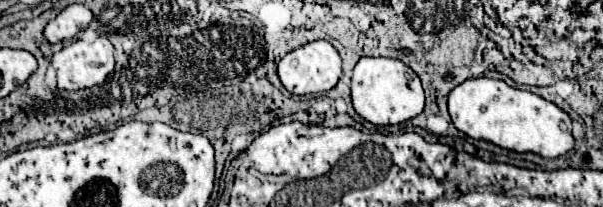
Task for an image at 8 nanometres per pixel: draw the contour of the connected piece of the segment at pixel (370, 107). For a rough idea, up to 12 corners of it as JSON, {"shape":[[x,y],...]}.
{"shape":[[361,57],[355,111],[399,125],[423,111],[417,73],[399,59]]}

